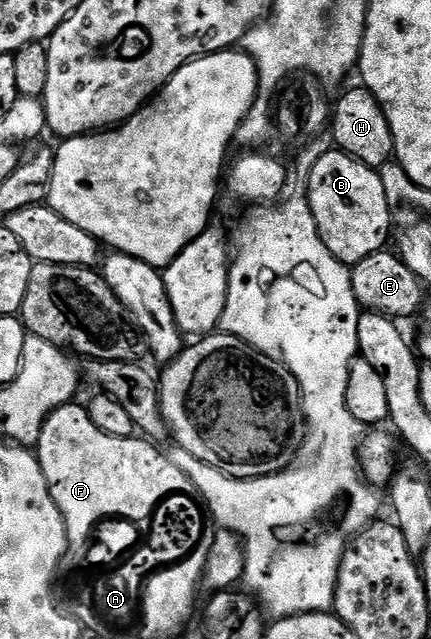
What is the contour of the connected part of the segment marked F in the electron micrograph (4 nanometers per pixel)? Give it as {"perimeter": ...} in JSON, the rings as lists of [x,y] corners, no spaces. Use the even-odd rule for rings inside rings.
{"perimeter":[[[73,401],[60,407],[42,425],[40,442],[34,451],[42,465],[50,497],[64,514],[68,545],[80,548],[88,527],[96,515],[132,515],[143,519],[151,511],[154,501],[164,499],[164,493],[174,489],[190,491],[190,477],[174,465],[167,454],[159,451],[143,437],[123,439],[110,437],[98,429],[88,416],[87,406]]]}

